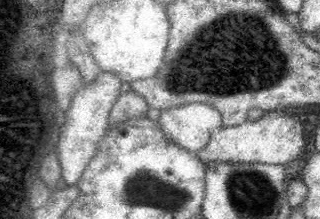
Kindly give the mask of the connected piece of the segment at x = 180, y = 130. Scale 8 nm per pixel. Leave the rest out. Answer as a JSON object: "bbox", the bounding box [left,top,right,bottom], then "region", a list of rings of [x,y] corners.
{"bbox":[158,103,222,155],"region":[[[192,103],[162,111],[158,124],[169,143],[197,155],[210,143],[211,133],[221,127],[222,117],[206,103]]]}

